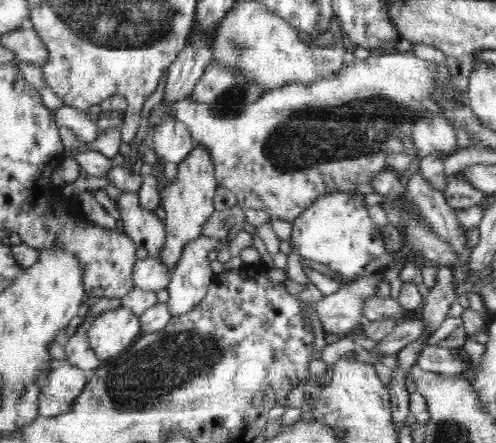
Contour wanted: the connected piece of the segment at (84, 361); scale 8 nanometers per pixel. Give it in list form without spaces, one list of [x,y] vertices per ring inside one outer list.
[[[83,321],[83,323],[77,325],[78,330],[76,330],[74,336],[66,342],[65,352],[68,356],[66,362],[91,373],[98,368],[98,366],[101,366],[102,360],[90,349],[87,336],[88,326],[90,326],[89,321]]]

